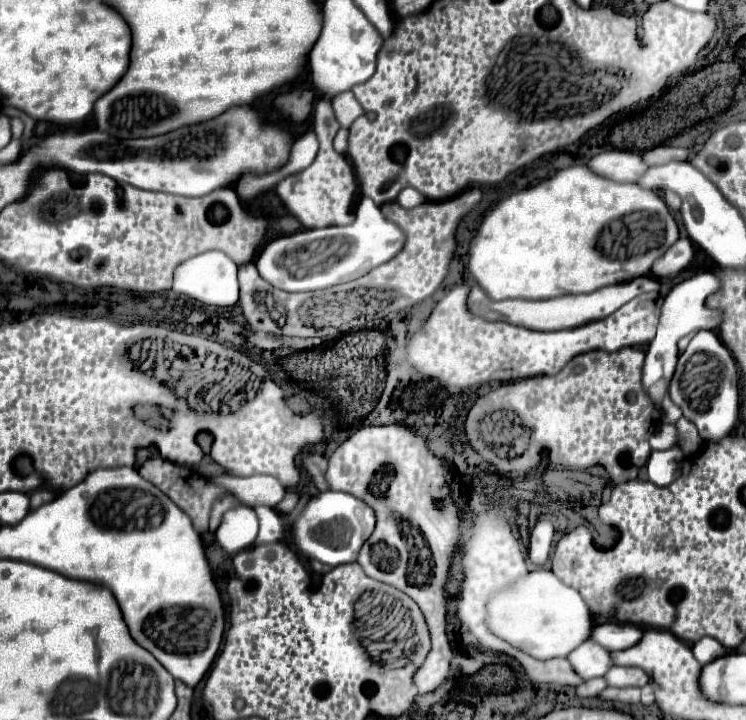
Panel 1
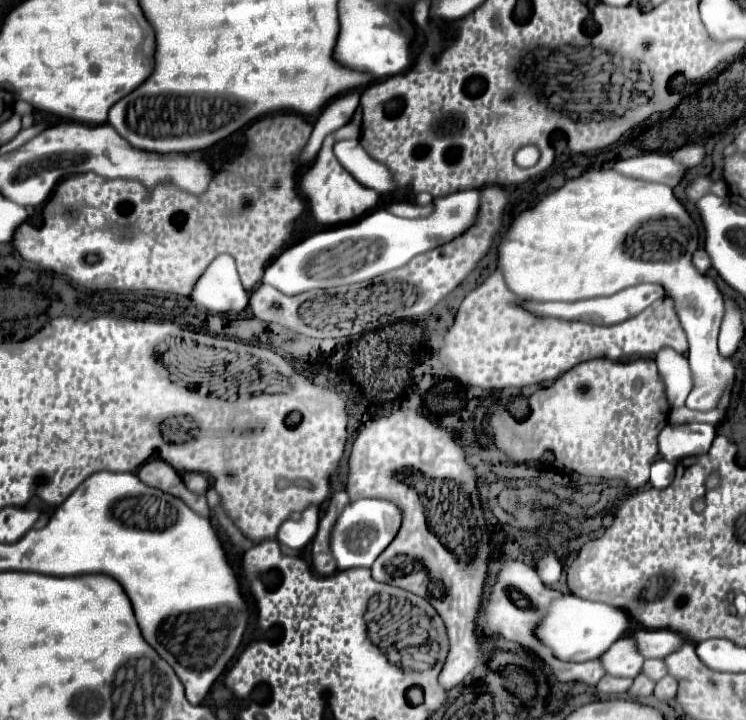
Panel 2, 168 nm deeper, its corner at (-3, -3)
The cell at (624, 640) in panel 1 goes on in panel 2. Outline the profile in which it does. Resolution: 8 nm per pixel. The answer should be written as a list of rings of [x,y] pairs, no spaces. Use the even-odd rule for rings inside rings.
[[[636,630],[632,636],[644,658],[666,658],[686,642],[684,636],[672,634],[672,630]]]

